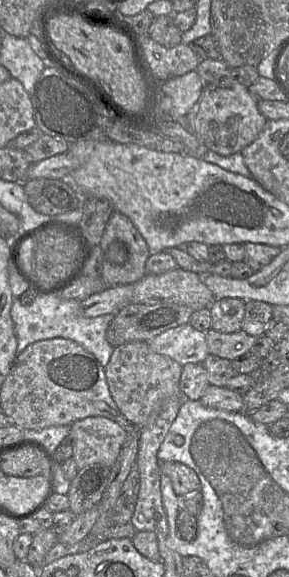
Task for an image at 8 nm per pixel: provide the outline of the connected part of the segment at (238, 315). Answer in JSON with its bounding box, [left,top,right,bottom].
[209,297,245,333]

